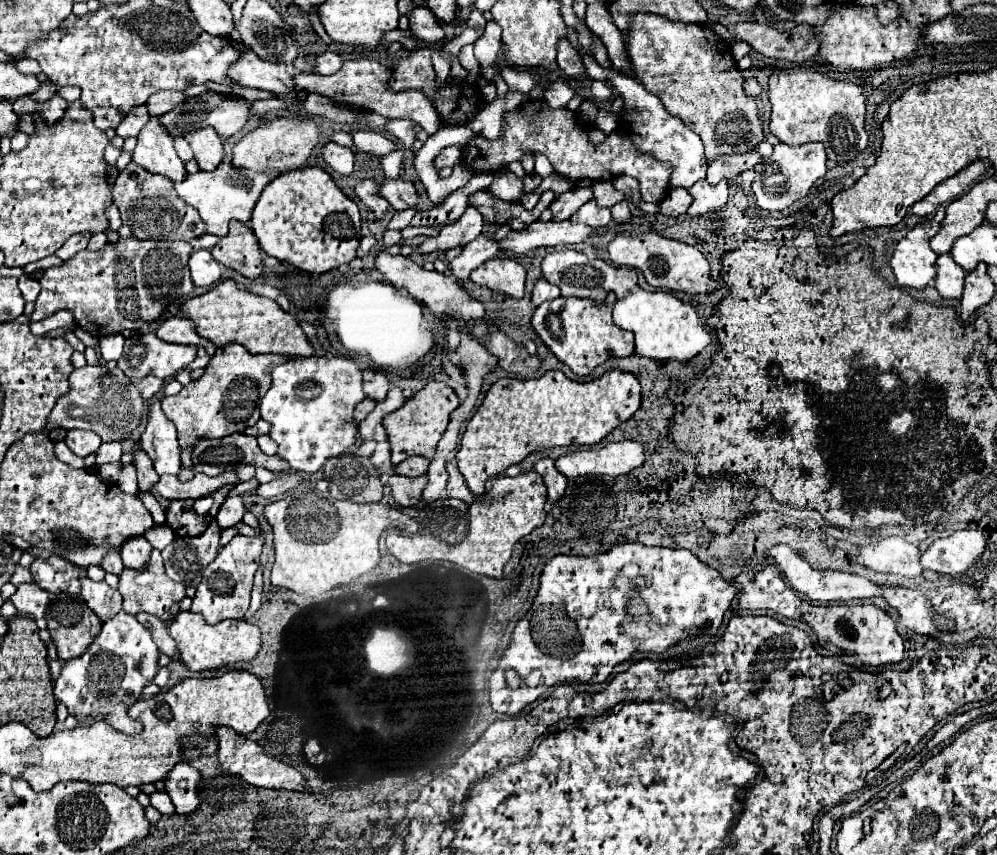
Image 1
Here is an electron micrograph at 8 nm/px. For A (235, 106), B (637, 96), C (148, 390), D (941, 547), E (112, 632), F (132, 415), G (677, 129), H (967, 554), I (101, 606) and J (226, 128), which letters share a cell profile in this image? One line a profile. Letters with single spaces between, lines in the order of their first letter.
A J
B G
C
D H
E
F
I

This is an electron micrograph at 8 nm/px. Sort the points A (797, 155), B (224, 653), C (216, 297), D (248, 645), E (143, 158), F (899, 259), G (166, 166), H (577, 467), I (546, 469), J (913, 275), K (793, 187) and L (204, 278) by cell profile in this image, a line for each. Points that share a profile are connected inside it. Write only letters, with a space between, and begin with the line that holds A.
A K
B D
C
E G
F J
H
I
L

